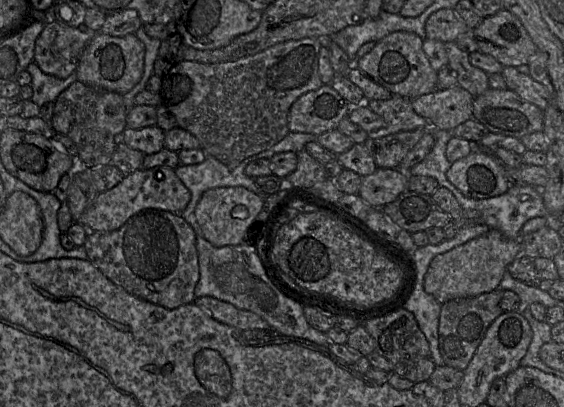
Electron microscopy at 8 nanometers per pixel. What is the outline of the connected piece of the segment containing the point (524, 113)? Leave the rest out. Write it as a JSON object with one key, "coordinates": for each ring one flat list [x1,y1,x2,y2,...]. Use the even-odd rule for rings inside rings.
{"coordinates":[[488,88,474,97,473,118,490,133,519,140,544,128,543,110,509,89]]}

